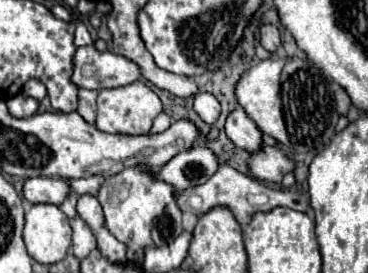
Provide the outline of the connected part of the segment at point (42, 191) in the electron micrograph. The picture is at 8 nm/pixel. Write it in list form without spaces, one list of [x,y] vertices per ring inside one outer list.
[[[32,177],[24,181],[24,199],[30,203],[60,205],[70,195],[70,185],[58,177]]]

